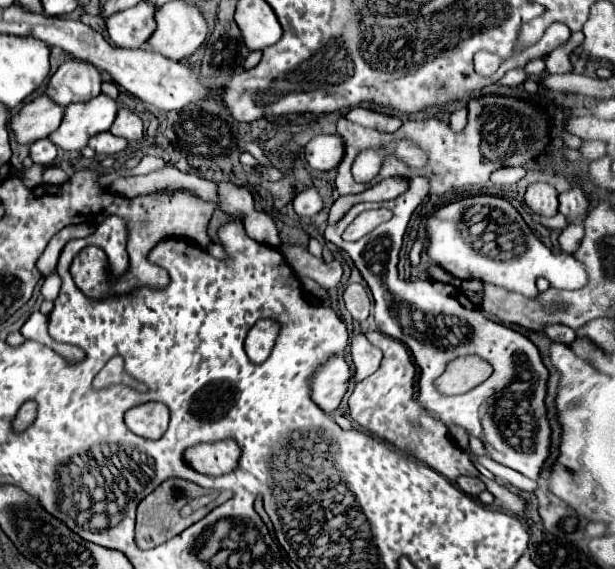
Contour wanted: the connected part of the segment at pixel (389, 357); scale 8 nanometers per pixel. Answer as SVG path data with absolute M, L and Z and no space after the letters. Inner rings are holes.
M372 331L366 335L368 341L382 349L384 359L380 363L380 369L366 377L364 381L356 383L352 395L350 395L350 417L368 429L370 433L386 439L388 443L396 445L398 449L418 457L424 461L428 467L438 471L440 475L448 477L450 481L456 481L460 475L474 475L478 477L478 469L474 467L470 455L462 449L458 449L450 439L448 439L448 427L442 421L434 421L432 415L414 399L414 375L416 367L412 363L412 357L398 339L392 339L380 331ZM412 421L420 423L422 429L416 431L412 429Z

